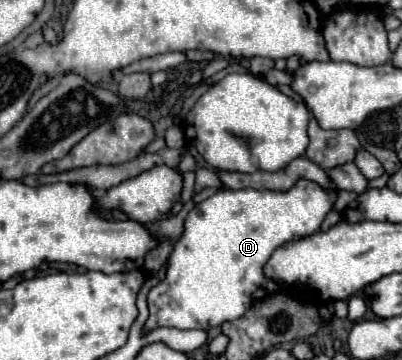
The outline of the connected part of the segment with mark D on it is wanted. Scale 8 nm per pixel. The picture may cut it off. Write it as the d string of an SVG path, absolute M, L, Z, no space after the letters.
M297 179L287 191L225 189L195 205L185 219L185 231L181 239L177 239L173 247L165 279L149 291L149 319L145 327L157 329L157 325L165 325L175 329L209 329L241 317L253 305L253 301L263 299L267 293L279 289L263 275L263 265L267 263L269 255L279 245L295 237L305 237L319 231L325 215L333 209L335 199L337 189L323 189L313 181Z

